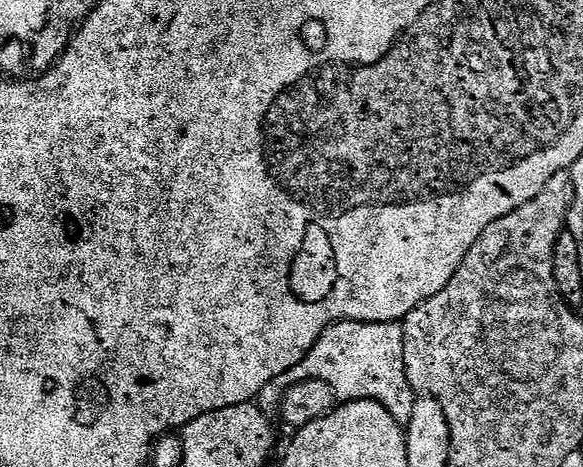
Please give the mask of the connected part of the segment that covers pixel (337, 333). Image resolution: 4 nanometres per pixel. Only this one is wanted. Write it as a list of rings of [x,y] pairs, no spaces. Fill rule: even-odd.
[[[346,320],[331,326],[316,339],[304,361],[290,373],[293,381],[317,380],[327,385],[340,402],[373,400],[383,406],[397,424],[411,421],[414,389],[404,371],[404,334],[399,323],[359,324]]]

